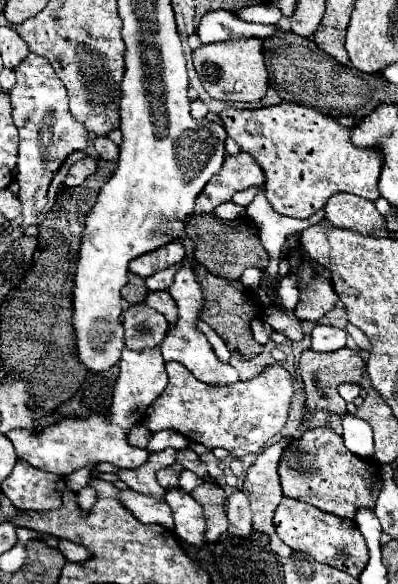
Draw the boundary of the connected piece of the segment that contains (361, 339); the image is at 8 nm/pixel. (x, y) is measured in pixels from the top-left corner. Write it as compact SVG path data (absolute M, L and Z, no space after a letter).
M347 324L347 332L349 332L349 336L355 340L355 344L357 344L361 350L371 350L371 340L367 340L367 334L363 334L357 326Z

